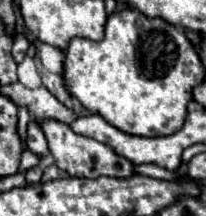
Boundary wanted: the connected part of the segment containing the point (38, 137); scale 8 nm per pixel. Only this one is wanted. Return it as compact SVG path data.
M30 120L30 122L28 122L26 146L28 146L34 154L38 154L38 156L46 156L46 154L48 154L48 144L46 144L42 126L40 126L40 122L36 122L36 120Z

